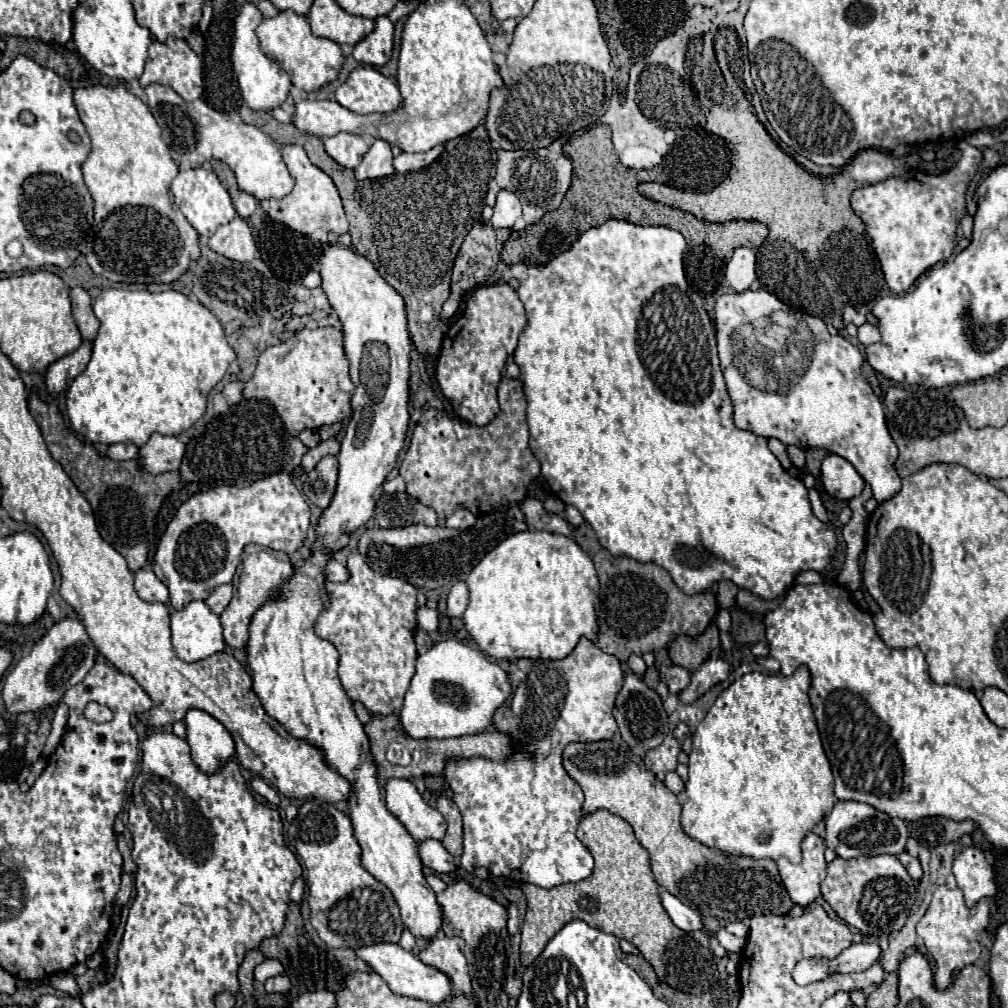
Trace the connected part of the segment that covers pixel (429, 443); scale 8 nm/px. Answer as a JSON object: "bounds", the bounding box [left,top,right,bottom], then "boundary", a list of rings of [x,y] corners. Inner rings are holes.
{"bounds":[399,380,541,520],"boundary":[[[501,380],[499,404],[501,412],[483,428],[471,426],[461,418],[451,418],[437,408],[423,412],[421,420],[415,424],[399,474],[407,484],[407,494],[433,508],[439,520],[451,516],[457,506],[481,514],[501,504],[517,504],[527,494],[527,486],[539,478],[541,466],[527,444],[527,400],[519,380]]]}

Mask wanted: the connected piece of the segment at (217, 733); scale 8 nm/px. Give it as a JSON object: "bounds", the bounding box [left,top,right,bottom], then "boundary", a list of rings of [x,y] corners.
{"bounds":[185,708,235,774],"boundary":[[[191,708],[185,712],[187,744],[191,746],[193,762],[207,774],[217,772],[233,754],[235,742],[229,730],[203,710]]]}

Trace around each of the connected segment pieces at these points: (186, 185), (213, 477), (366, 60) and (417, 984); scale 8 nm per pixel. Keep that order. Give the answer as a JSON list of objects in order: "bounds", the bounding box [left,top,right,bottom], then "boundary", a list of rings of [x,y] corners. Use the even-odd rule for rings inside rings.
[{"bounds":[171,166,235,238],"boundary":[[[207,166],[195,168],[195,170],[181,170],[177,178],[171,184],[173,200],[183,212],[183,216],[189,220],[189,224],[199,232],[201,238],[209,238],[221,224],[227,224],[229,220],[235,218],[235,208],[231,204],[231,198],[215,172]]]},{"bounds":[179,400,307,486],"boundary":[[[241,400],[225,414],[213,418],[199,436],[187,442],[179,474],[185,482],[199,482],[207,486],[249,486],[277,472],[291,474],[301,466],[305,452],[307,446],[297,436],[289,436],[269,402]]]},{"bounds":[353,16,393,66],"boundary":[[[377,16],[375,30],[355,44],[353,56],[361,64],[383,66],[391,58],[391,48],[393,48],[393,22],[387,16]]]},{"bounds":[355,944,453,1004],"boundary":[[[371,944],[371,946],[365,946],[365,948],[357,948],[355,954],[363,962],[367,962],[387,982],[387,986],[395,994],[409,996],[409,998],[415,998],[415,1000],[425,1000],[425,1002],[431,1002],[431,1004],[443,1002],[449,996],[453,996],[451,982],[443,972],[439,972],[433,966],[423,964],[413,952],[403,950],[399,944]]]}]

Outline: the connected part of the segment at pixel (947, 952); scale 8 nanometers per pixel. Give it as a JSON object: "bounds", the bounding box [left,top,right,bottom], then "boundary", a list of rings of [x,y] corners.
{"bounds":[917,886,989,990],"boundary":[[[937,886],[937,890],[933,892],[933,900],[925,916],[917,924],[917,934],[923,938],[927,952],[937,962],[935,986],[939,990],[945,990],[951,984],[955,970],[961,970],[979,958],[979,932],[989,924],[989,904],[989,900],[981,900],[975,908],[967,908],[963,894],[959,890],[949,890],[947,886]]]}

